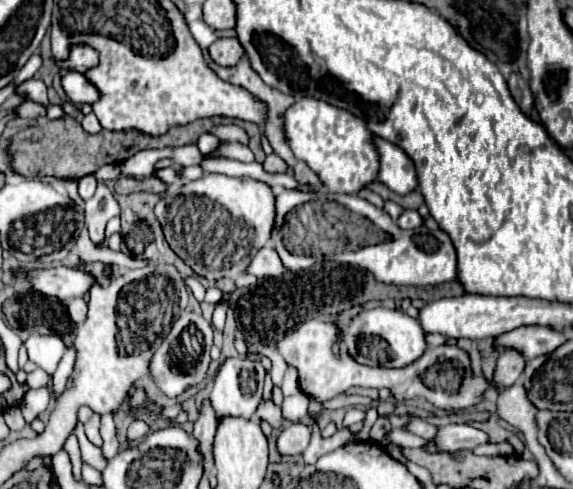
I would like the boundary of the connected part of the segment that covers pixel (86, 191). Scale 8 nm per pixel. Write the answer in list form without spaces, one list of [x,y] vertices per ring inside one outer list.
[[[86,175],[86,177],[82,177],[78,181],[78,193],[80,193],[82,199],[90,199],[94,195],[94,191],[96,191],[96,179],[94,179],[94,175]]]

